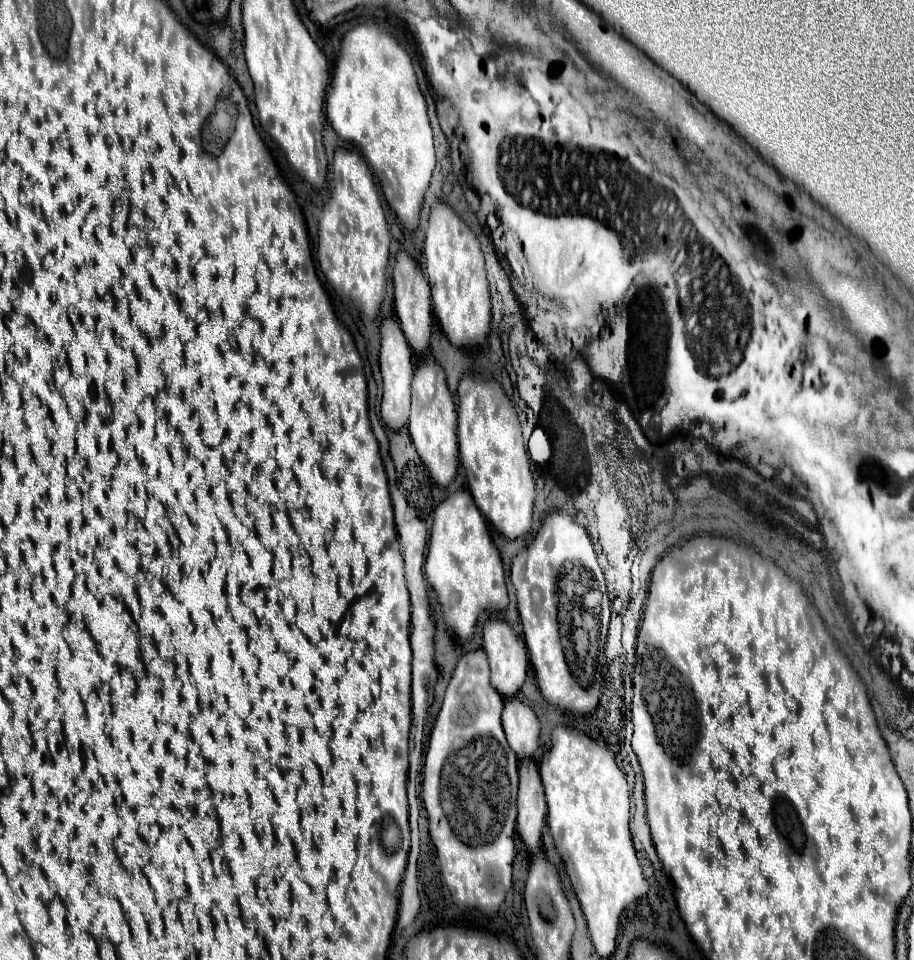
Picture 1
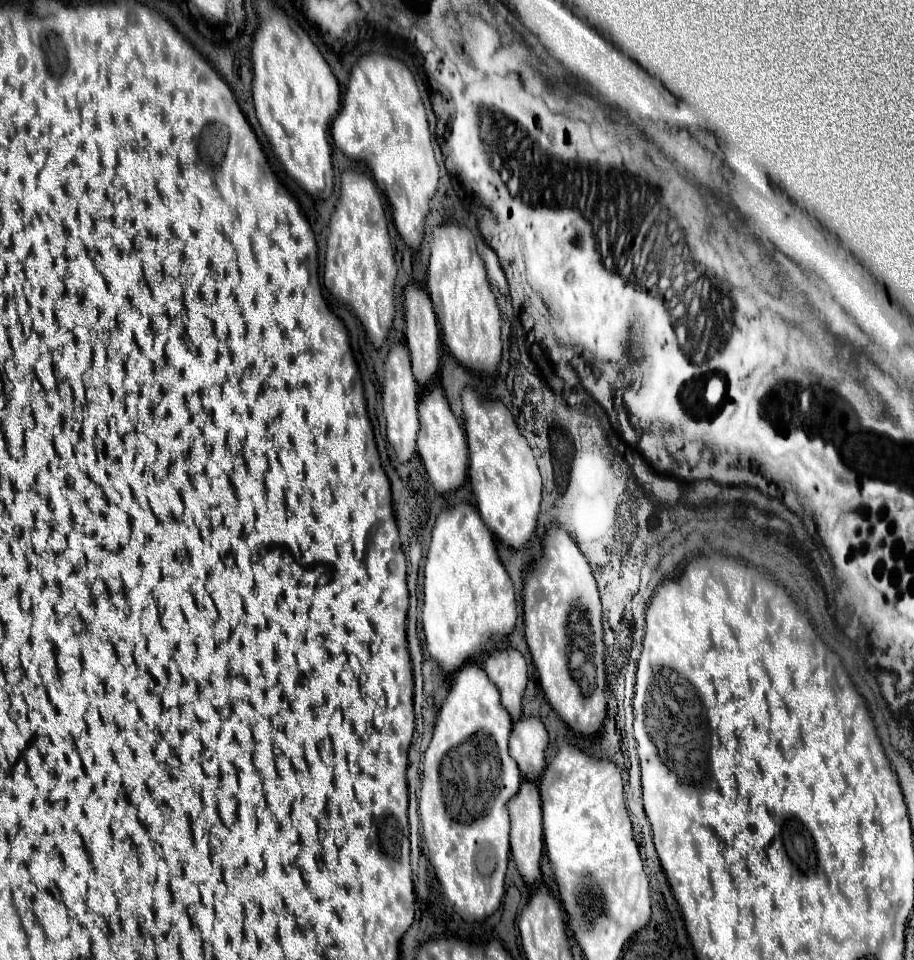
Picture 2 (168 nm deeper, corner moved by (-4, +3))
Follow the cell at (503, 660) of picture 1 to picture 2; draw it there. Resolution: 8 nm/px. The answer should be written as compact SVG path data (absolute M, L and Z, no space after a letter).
M495 649L485 659L485 671L489 679L499 687L501 703L509 711L511 719L521 717L521 697L527 687L527 663L517 649Z

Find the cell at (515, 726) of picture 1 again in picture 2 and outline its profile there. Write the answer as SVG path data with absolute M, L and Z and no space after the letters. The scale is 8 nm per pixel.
M521 717L513 723L509 753L517 761L525 779L539 779L545 767L545 749L549 737L545 725L537 717Z

